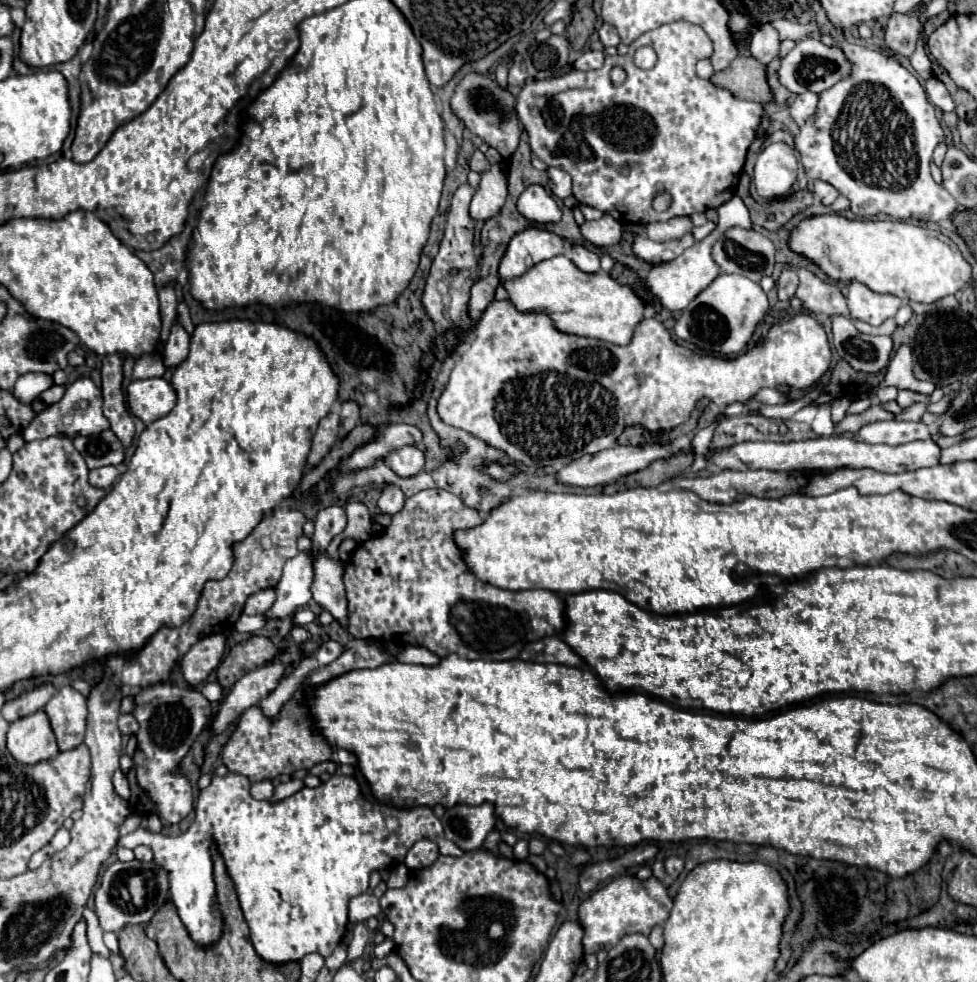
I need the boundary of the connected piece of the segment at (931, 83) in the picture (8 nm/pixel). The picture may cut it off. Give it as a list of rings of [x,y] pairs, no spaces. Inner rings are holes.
[[[936,77],[928,79],[926,81],[926,93],[928,93],[930,103],[934,103],[940,111],[954,111],[956,109],[954,99],[950,97],[946,85],[940,79],[936,79]]]

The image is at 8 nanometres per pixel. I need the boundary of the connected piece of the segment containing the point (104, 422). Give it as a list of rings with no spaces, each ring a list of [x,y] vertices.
[[[76,379],[72,385],[66,387],[66,393],[60,401],[50,405],[46,411],[38,413],[34,421],[22,431],[24,441],[34,441],[34,439],[44,439],[52,435],[68,435],[74,439],[76,435],[98,435],[110,427],[108,419],[102,415],[102,393],[94,385],[92,379]]]

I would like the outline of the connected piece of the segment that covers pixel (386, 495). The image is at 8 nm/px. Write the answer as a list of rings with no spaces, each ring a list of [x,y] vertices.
[[[386,485],[378,499],[378,507],[386,515],[394,515],[404,507],[404,493],[396,485]]]

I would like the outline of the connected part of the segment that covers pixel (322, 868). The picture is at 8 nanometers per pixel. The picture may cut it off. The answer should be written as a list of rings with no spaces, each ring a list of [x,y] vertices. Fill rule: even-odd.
[[[228,773],[226,777],[214,775],[210,785],[200,791],[196,801],[196,819],[186,833],[178,837],[166,837],[162,833],[150,833],[148,829],[136,829],[126,837],[120,837],[118,845],[128,849],[146,845],[152,849],[154,861],[168,871],[170,901],[174,903],[184,929],[190,933],[190,939],[200,949],[210,949],[212,945],[216,945],[222,937],[224,927],[222,915],[218,913],[216,885],[212,873],[214,861],[210,853],[210,847],[216,845],[218,853],[224,859],[226,873],[236,887],[236,895],[250,927],[256,953],[266,963],[284,965],[290,961],[298,961],[308,953],[330,957],[336,945],[340,945],[348,925],[348,901],[368,891],[368,879],[372,871],[382,871],[384,867],[402,863],[408,849],[420,839],[434,841],[440,847],[440,855],[464,855],[464,851],[458,849],[452,841],[446,841],[442,823],[440,819],[436,819],[430,807],[396,809],[372,803],[360,793],[360,785],[354,777],[332,775],[316,789],[304,787],[284,801],[270,803],[252,799],[252,795],[248,793],[248,779],[238,773]]]

